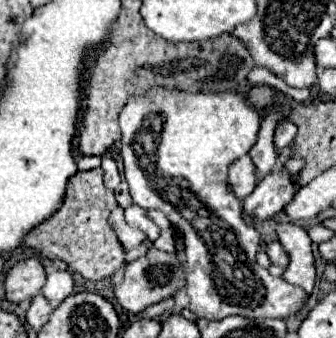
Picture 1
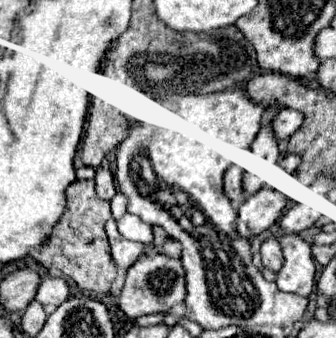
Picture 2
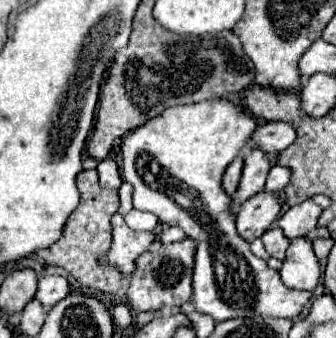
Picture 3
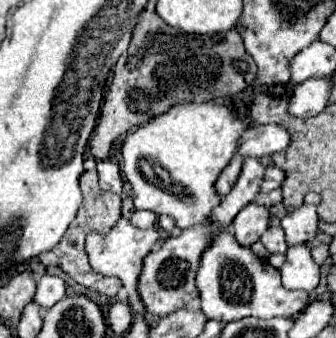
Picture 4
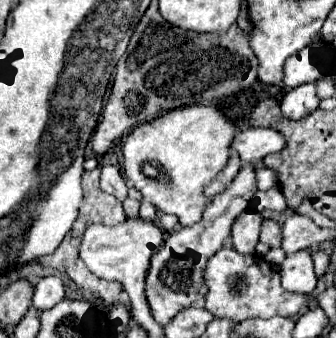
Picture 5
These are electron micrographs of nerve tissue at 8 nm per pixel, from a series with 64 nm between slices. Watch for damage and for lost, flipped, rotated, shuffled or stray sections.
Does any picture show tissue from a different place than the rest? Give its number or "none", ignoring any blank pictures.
none

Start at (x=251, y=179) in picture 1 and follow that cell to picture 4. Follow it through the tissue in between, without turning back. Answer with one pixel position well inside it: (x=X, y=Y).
(x=229, y=177)

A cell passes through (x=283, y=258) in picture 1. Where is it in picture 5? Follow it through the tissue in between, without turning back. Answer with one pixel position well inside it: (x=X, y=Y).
(x=272, y=233)

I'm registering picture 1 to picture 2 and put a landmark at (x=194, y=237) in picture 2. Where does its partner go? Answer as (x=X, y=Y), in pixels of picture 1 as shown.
(x=198, y=228)

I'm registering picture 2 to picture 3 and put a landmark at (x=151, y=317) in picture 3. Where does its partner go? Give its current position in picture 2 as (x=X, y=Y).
(x=148, y=324)

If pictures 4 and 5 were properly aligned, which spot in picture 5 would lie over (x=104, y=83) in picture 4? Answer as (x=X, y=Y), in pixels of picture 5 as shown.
(x=104, y=83)

